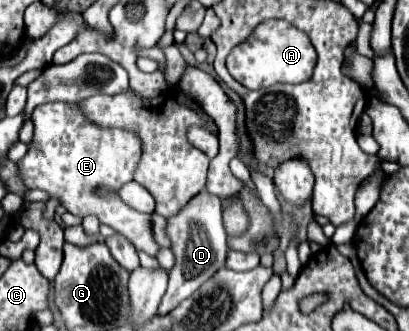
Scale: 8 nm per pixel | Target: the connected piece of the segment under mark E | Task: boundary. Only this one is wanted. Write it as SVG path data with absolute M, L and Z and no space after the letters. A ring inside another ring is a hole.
M47 102L45 106L37 106L31 118L35 124L35 134L27 144L27 154L17 162L23 184L27 188L47 192L51 200L59 200L67 212L79 218L89 214L97 216L101 224L115 228L137 250L143 250L155 258L161 246L153 236L151 214L133 210L119 196L121 186L133 180L133 172L141 158L139 138L125 130L99 128L85 120L73 104L63 102ZM101 188L107 188L107 194L101 194Z

